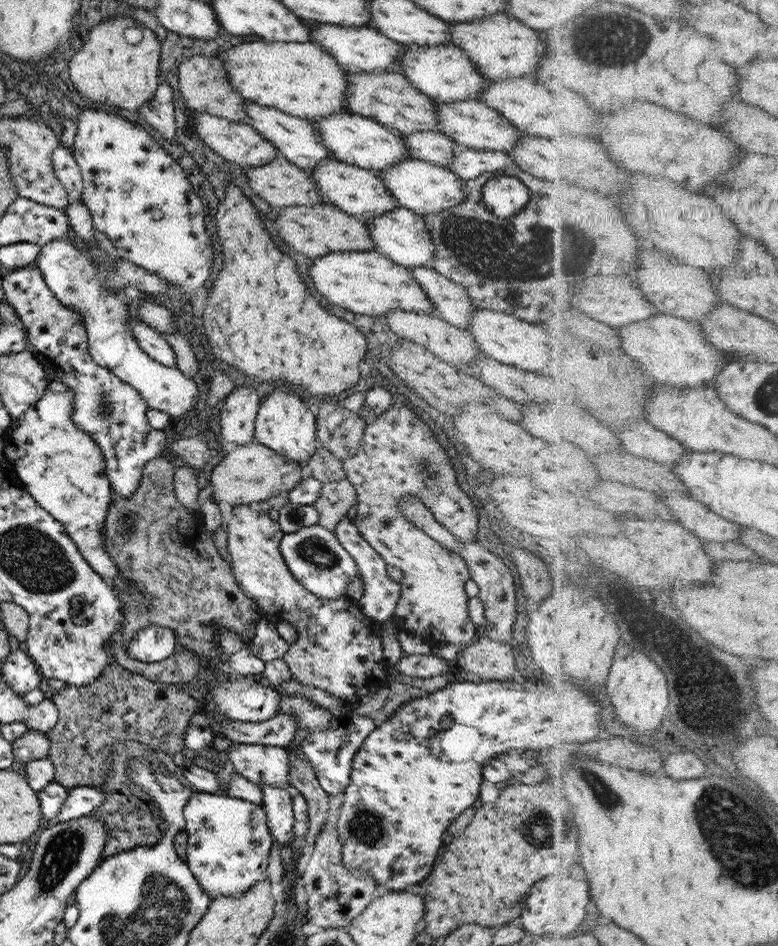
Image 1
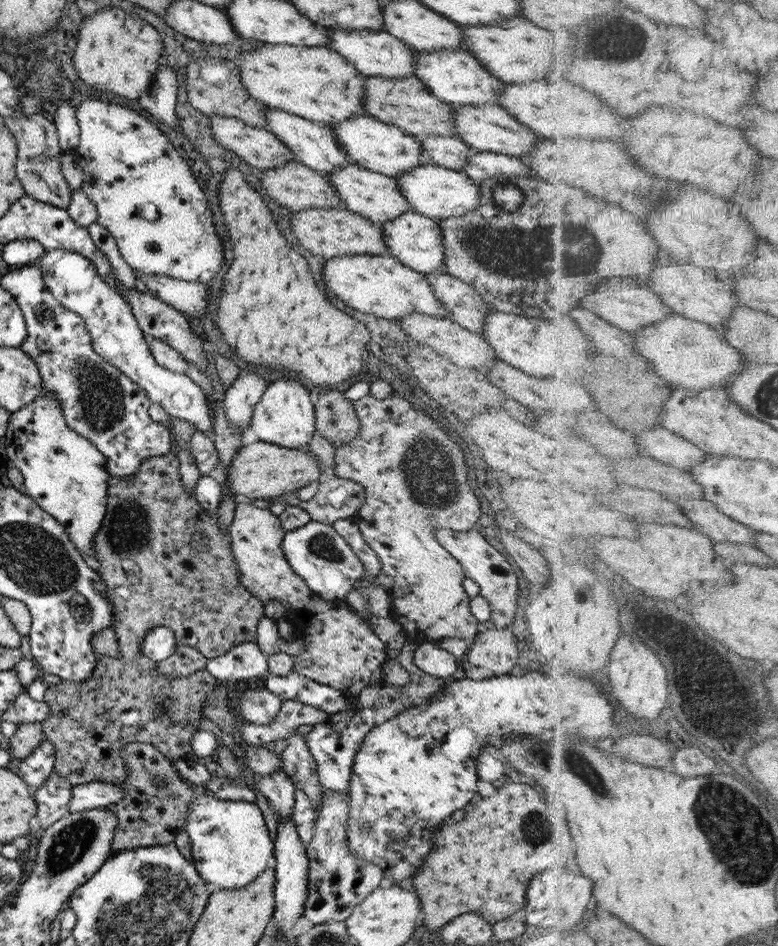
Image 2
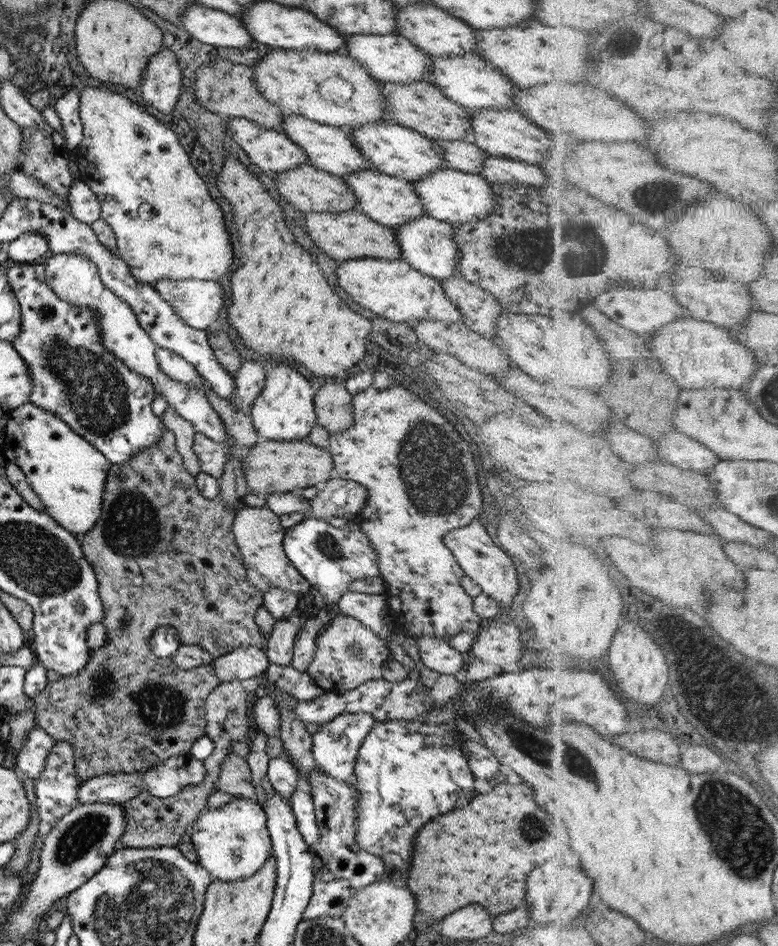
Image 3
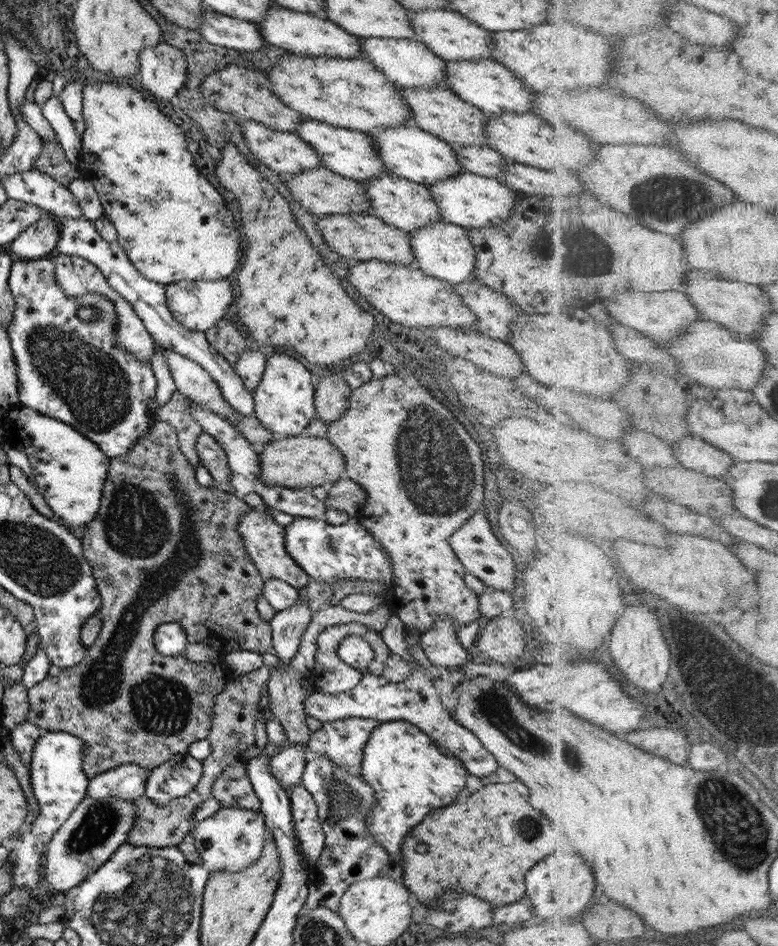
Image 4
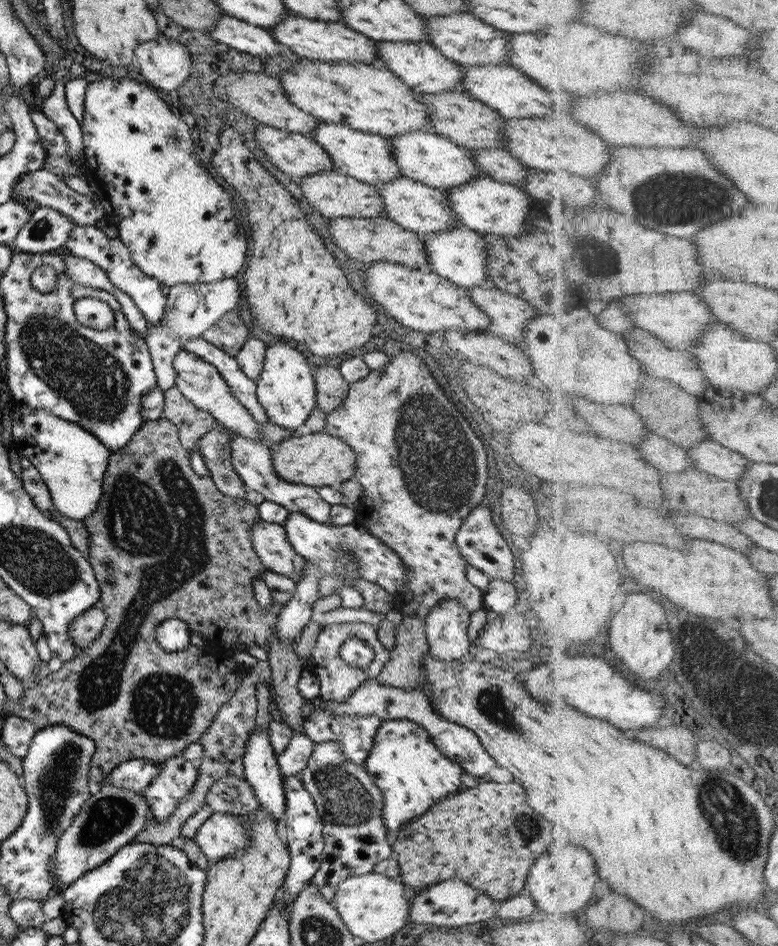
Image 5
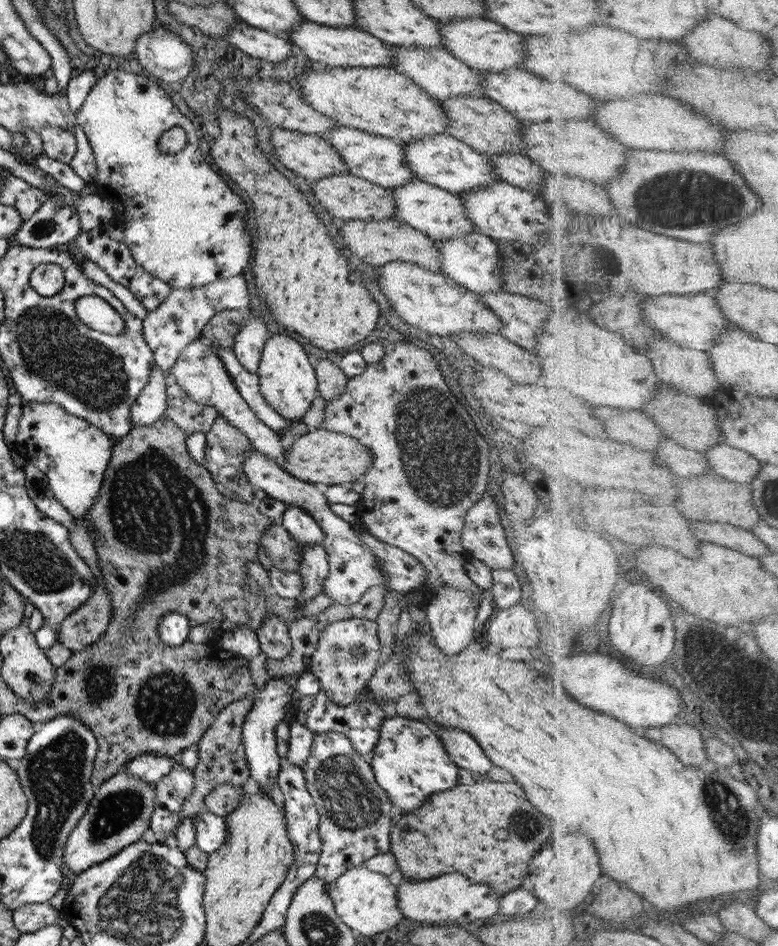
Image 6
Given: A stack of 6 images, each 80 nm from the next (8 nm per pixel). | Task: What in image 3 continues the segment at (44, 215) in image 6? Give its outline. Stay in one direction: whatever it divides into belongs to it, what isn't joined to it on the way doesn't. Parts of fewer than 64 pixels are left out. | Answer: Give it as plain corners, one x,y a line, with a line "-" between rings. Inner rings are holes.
23,233
17,239
5,244
9,263
31,263
48,252
47,240
41,233

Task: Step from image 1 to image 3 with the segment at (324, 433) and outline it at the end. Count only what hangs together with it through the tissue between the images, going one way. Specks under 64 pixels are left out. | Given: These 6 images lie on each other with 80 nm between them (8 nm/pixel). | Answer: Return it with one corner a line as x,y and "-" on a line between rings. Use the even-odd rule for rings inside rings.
328,379
320,382
313,391
315,420
329,434
338,433
352,423
352,394
343,383

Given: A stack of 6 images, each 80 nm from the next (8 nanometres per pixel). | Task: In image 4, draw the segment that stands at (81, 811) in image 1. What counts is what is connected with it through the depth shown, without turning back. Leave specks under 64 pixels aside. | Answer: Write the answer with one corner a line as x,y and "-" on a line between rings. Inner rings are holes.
124,764
88,779
86,797
121,797
131,800
144,794
148,770
136,764

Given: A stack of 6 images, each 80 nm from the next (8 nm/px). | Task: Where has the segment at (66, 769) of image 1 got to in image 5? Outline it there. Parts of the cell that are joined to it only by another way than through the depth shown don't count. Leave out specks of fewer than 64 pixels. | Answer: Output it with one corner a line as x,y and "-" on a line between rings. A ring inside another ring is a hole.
163,417
144,422
130,436
125,446
122,446
120,450
113,451
109,455
107,468
102,480
101,496
97,501
97,508
94,508
94,511
82,520
88,532
89,564
100,593
98,605
101,606
101,610
104,610
105,614
104,629
101,629
99,637
91,642
88,648
79,650
73,660
63,663
61,668
54,673
47,672
41,676
38,684
36,683
29,690
25,690
18,703
10,710
14,716
31,722
37,728
61,724
61,726
71,728
71,732
77,732
77,734
93,740
95,748
90,760
88,774
88,782
92,787
94,785
98,786
100,782
104,782
113,768
125,762
126,759
144,758
161,763
165,759
180,754
188,744
198,742
199,737
209,728
219,707
234,695
235,689
247,674
245,666
242,664
233,664
229,660
230,657
228,655
206,654
202,650
199,650
198,646
191,643
186,648
183,648
183,650
179,650
179,652
165,652
165,650
161,650
155,640
153,630
163,620
173,618
183,620
187,624
188,630
195,630
199,634
200,632
197,632
197,630
203,630
203,628
217,628
219,632
225,632
225,630
233,632
235,630
238,644
247,646
249,643
255,643
262,649
267,646
269,638
274,632
273,620
275,620
277,614
275,612
267,612
265,608
261,608
254,598
254,580
261,577
265,571
253,550
250,537
250,528
256,520
260,520
257,506
249,503
244,498
231,498
221,494
215,488
208,474
197,476
193,472
188,455
188,452
179,442
177,427

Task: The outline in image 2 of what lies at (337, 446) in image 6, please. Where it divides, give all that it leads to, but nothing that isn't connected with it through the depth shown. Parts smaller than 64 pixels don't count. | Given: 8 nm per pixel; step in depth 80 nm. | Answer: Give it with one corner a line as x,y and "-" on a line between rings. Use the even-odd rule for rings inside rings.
255,441
246,446
239,447
235,457
230,461
230,465
227,473
227,480
222,487
225,485
229,488
229,492
234,497
236,502
244,501
247,502
250,499
265,499
271,500
276,496
281,496
291,491
298,491
299,489
307,486
311,482
320,481
321,478
321,467
316,459
316,456
311,451
304,451
303,449
290,449
277,446
276,444

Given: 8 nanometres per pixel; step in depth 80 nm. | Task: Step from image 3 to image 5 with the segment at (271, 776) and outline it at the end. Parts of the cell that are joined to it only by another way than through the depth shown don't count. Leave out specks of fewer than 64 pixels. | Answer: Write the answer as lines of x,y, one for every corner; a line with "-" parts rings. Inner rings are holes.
304,732
292,734
287,746
276,756
280,775
299,775
310,757
314,742

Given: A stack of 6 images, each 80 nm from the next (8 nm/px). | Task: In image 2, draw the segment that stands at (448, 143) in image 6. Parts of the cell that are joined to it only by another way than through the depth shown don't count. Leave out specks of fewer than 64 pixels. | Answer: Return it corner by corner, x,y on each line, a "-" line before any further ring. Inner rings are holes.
367,116
351,117
341,123
329,125
333,132
333,140
341,145
348,156
348,164
383,174
387,177
401,175
411,171
419,164
425,165
429,160
422,154
420,145
414,137
401,132
397,127
383,124

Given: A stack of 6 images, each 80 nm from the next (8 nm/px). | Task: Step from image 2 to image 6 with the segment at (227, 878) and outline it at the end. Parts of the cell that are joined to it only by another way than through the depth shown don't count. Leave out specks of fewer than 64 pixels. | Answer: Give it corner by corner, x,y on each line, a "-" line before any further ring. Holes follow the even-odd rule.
207,810
190,817
194,826
194,846
206,855
217,851
224,843
228,828
222,816
215,816

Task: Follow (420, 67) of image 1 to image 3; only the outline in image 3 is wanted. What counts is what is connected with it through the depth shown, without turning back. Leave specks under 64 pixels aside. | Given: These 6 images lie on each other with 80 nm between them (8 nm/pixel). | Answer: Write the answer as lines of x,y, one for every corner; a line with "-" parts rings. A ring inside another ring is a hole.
465,53
455,56
430,56
430,76
428,81
461,107
467,109
513,109
513,99
516,93
515,86
506,76
501,74
489,61
483,60
479,54

